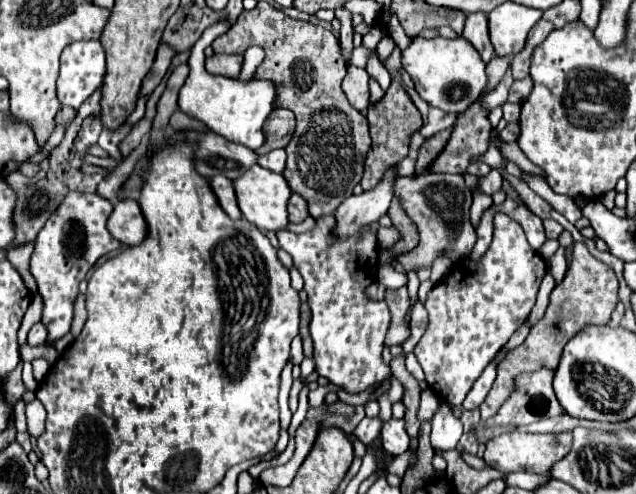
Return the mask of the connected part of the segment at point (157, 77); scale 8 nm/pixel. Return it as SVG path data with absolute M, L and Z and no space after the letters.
M165 44L159 46L157 50L157 58L149 70L149 74L143 78L143 84L141 84L141 90L139 90L139 96L151 96L151 92L155 90L155 86L163 80L169 64L171 64L171 58L175 56L175 52L171 52L171 48L167 48Z

